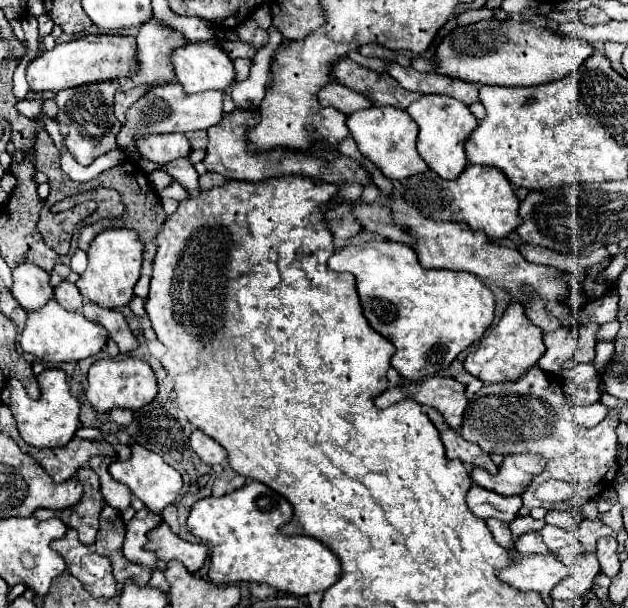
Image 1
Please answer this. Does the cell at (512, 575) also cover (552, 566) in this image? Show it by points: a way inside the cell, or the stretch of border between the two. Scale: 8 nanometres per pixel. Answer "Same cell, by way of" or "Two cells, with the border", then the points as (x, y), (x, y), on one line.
Same cell, by way of (531, 564)

